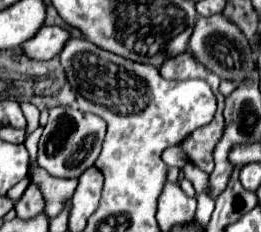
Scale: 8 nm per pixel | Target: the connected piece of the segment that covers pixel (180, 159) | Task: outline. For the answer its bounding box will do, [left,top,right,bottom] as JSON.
[163,146,189,168]

